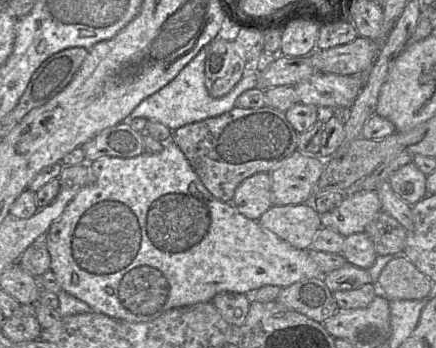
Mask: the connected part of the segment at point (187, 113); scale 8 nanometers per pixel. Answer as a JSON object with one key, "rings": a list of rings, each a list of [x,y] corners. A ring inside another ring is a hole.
{"rings":[[[204,46],[173,80],[141,101],[122,122],[129,125],[133,118],[141,117],[147,121],[160,122],[170,130],[175,131],[184,125],[216,117],[230,111],[236,106],[236,100],[243,92],[258,87],[258,73],[260,72],[255,69],[249,69],[228,94],[221,98],[212,98],[205,86],[205,60],[206,48]]]}

